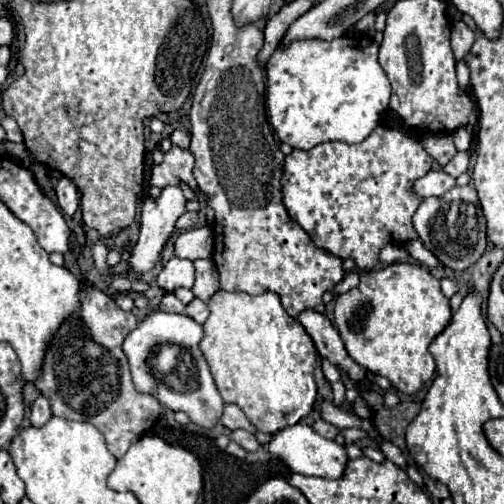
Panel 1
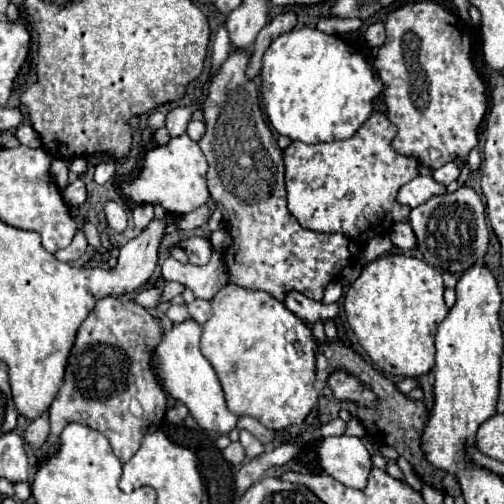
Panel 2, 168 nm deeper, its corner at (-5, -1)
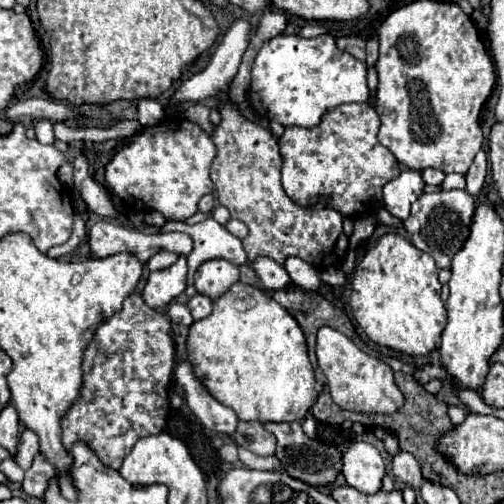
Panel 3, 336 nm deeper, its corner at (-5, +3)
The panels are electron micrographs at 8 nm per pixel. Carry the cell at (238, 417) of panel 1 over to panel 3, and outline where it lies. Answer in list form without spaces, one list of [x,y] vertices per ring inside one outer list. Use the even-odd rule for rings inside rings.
[[[299,421],[293,423],[265,423],[263,425],[269,433],[275,435],[277,439],[277,457],[283,459],[283,463],[293,463],[293,467],[285,467],[285,471],[295,477],[301,479],[309,485],[333,485],[335,477],[341,473],[341,453],[335,447],[323,445],[315,439],[309,439]]]

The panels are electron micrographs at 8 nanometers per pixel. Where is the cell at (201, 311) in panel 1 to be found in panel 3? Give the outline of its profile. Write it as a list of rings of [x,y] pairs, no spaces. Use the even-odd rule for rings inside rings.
[[[197,293],[195,297],[191,297],[191,299],[189,299],[187,307],[189,307],[189,311],[191,311],[193,319],[195,319],[195,321],[199,321],[199,319],[205,319],[205,317],[211,313],[213,301],[211,301],[209,297],[205,297],[205,295],[199,295],[199,293]]]

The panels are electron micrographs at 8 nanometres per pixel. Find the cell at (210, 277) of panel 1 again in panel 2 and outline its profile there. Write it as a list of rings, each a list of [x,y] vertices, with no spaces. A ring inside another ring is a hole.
[[[197,235],[185,237],[179,243],[175,243],[173,247],[185,249],[187,255],[189,255],[189,261],[193,265],[207,265],[209,263],[209,257],[211,257],[211,251],[213,251],[209,239],[207,237],[197,237]]]

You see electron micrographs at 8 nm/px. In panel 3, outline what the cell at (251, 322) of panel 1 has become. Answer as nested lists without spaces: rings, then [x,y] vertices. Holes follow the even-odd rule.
[[[237,281],[219,299],[215,299],[213,313],[191,325],[187,353],[195,365],[197,379],[219,403],[231,407],[241,421],[303,421],[307,411],[317,401],[315,375],[307,355],[305,335],[289,311],[261,287]]]

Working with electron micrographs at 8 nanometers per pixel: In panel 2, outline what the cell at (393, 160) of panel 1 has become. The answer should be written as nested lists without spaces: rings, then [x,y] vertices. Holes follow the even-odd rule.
[[[373,111],[353,139],[315,145],[291,141],[283,151],[285,187],[289,211],[299,225],[323,233],[339,231],[357,245],[365,245],[375,235],[387,233],[395,223],[407,221],[411,209],[399,205],[395,197],[401,185],[419,175],[419,161],[403,157],[389,147],[395,133],[397,127],[383,113]],[[347,193],[353,193],[353,197],[347,199]]]

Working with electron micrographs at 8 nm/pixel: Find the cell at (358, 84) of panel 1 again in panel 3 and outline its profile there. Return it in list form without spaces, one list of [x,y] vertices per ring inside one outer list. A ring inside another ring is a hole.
[[[277,35],[267,41],[255,57],[249,89],[251,105],[283,127],[317,127],[325,113],[343,103],[369,99],[367,65],[351,53],[341,51],[331,35],[305,39],[301,35]]]

